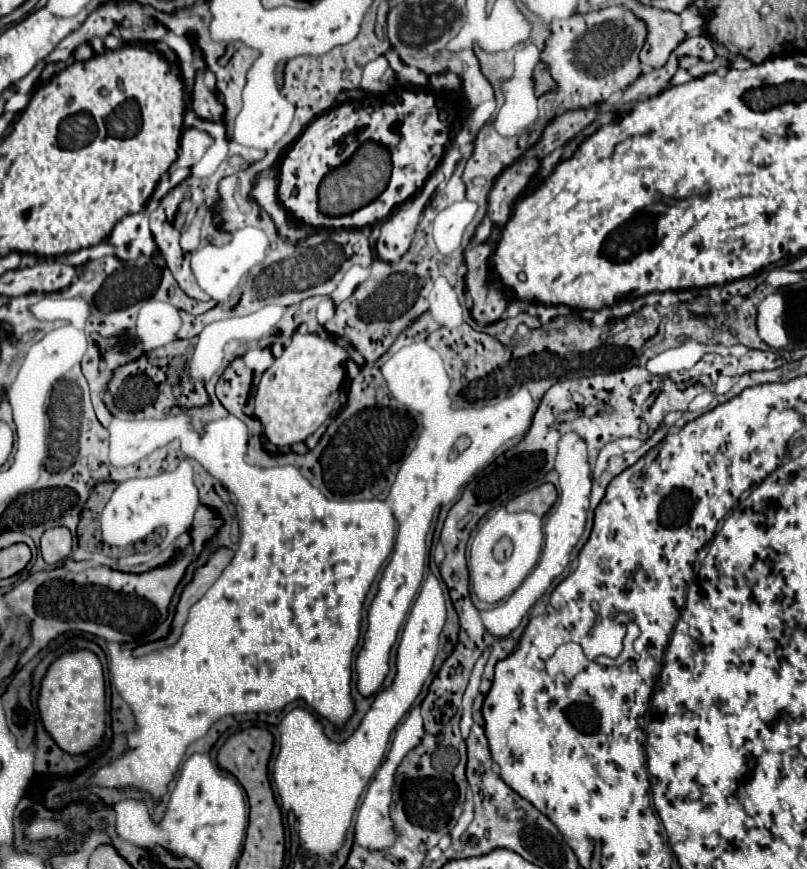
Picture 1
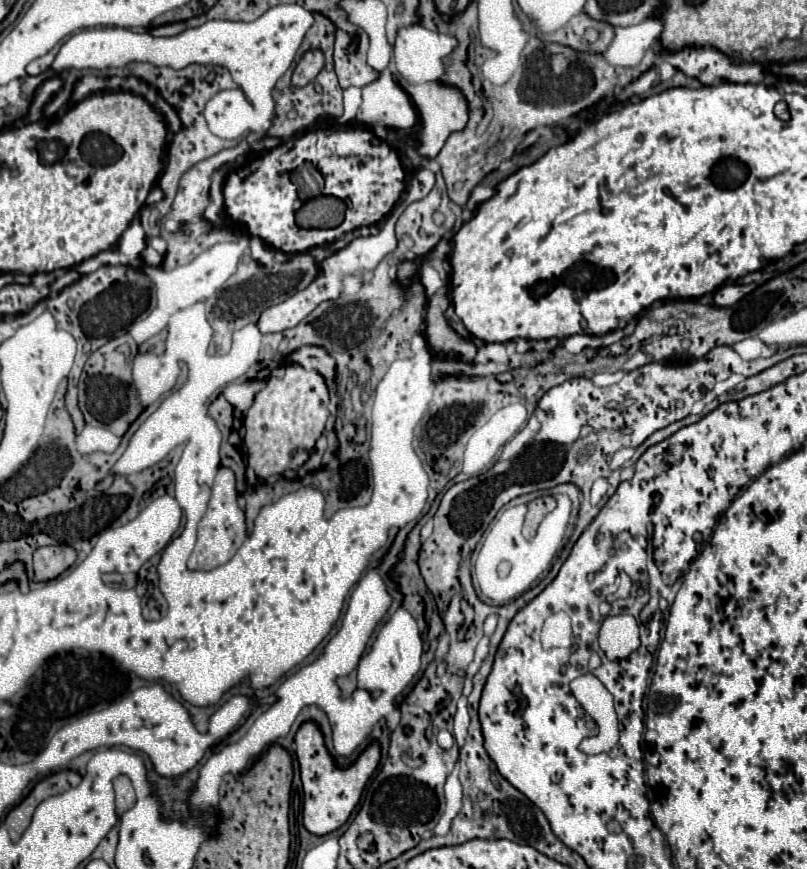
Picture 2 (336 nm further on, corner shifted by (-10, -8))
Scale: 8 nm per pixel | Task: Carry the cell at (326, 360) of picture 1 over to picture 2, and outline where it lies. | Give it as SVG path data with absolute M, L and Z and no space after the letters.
M290 364L282 378L270 376L266 386L256 394L250 406L244 426L244 442L248 446L248 466L262 478L282 474L284 470L298 470L314 452L314 444L324 432L324 424L330 416L326 408L328 388L318 370L306 370L300 364Z

